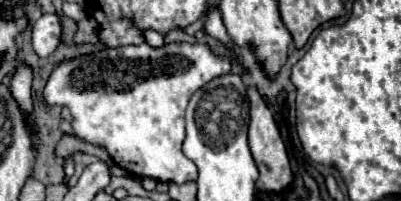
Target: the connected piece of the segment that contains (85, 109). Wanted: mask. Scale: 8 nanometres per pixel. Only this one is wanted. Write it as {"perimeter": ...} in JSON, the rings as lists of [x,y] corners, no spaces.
{"perimeter":[[[146,43],[142,45],[128,45],[116,49],[102,49],[88,57],[76,57],[72,61],[60,63],[46,87],[44,99],[48,105],[66,105],[74,117],[72,127],[74,135],[80,139],[104,145],[110,153],[112,161],[128,173],[138,177],[152,177],[156,181],[166,183],[188,183],[196,181],[198,169],[196,165],[182,153],[184,143],[184,111],[188,99],[194,91],[204,87],[214,77],[226,75],[230,71],[230,59],[216,57],[208,45],[204,43],[172,43],[160,49],[152,49]]]}

